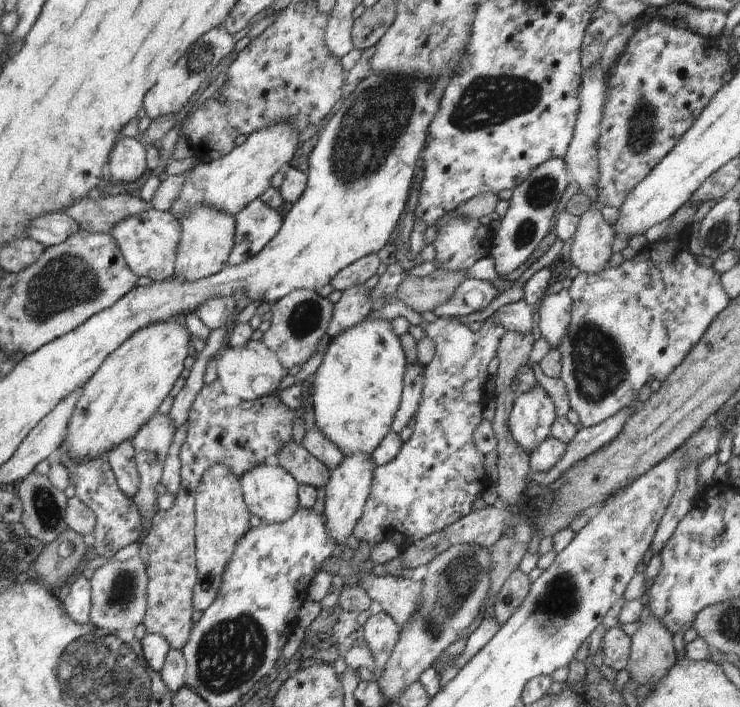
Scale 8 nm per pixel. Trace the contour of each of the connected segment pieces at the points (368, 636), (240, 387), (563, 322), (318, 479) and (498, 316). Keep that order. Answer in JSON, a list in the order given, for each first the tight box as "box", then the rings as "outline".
[{"box":[363,611,400,680],"outline":[[[383,611],[368,617],[363,626],[365,645],[376,662],[374,676],[377,680],[382,680],[382,672],[386,668],[388,658],[392,656],[394,646],[398,643],[400,632],[396,622]]]},{"box":[217,340,289,401],"outline":[[[262,340],[249,341],[244,346],[229,346],[225,350],[226,352],[218,358],[217,380],[226,394],[233,395],[242,401],[250,401],[279,392],[278,386],[280,386],[282,378],[289,374],[289,370],[282,368],[278,358],[276,358],[276,354],[269,350]]]},{"box":[538,289,571,349],"outline":[[[566,289],[558,294],[546,295],[540,308],[538,330],[551,349],[558,349],[571,320],[571,297]]]},{"box":[278,440,331,488],"outline":[[[290,440],[282,450],[278,450],[278,462],[280,466],[290,472],[290,475],[299,484],[308,484],[314,488],[325,488],[329,483],[331,471],[318,460],[308,453],[308,450]]]},{"box":[491,300,534,334],"outline":[[[521,300],[511,305],[502,306],[492,314],[491,319],[496,320],[496,324],[500,324],[506,332],[528,334],[534,326],[534,312],[529,305]]]}]

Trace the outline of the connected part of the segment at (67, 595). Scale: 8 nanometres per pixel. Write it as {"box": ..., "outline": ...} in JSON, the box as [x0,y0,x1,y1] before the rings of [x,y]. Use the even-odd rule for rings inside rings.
{"box":[61,573,91,625],"outline":[[[79,573],[72,579],[72,583],[67,586],[66,592],[61,597],[63,607],[76,624],[88,625],[91,623],[89,618],[91,610],[90,580],[86,580]]]}

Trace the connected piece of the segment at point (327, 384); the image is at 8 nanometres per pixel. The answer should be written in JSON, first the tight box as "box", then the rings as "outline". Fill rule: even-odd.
{"box":[310,319,407,454],"outline":[[[365,319],[356,326],[340,332],[331,339],[323,356],[322,364],[310,377],[313,385],[313,409],[316,427],[344,454],[372,452],[391,432],[391,425],[401,402],[404,388],[404,372],[407,357],[400,336],[392,330],[392,320]]]}

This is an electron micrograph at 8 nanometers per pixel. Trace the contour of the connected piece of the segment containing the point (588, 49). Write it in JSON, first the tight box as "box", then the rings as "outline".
{"box":[580,12,620,68],"outline":[[[608,12],[588,24],[582,40],[580,58],[583,68],[590,68],[601,60],[608,41],[618,32],[620,20],[616,14]]]}

